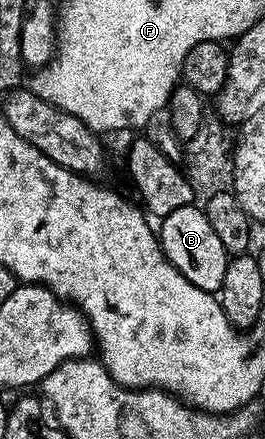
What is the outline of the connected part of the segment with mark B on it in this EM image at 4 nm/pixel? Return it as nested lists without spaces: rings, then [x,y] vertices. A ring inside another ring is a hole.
[[[196,205],[174,209],[174,213],[159,220],[158,238],[166,258],[182,277],[186,277],[186,281],[190,281],[190,285],[198,285],[198,289],[209,293],[219,292],[230,256],[226,249],[222,249],[222,241],[215,235],[204,210]]]

